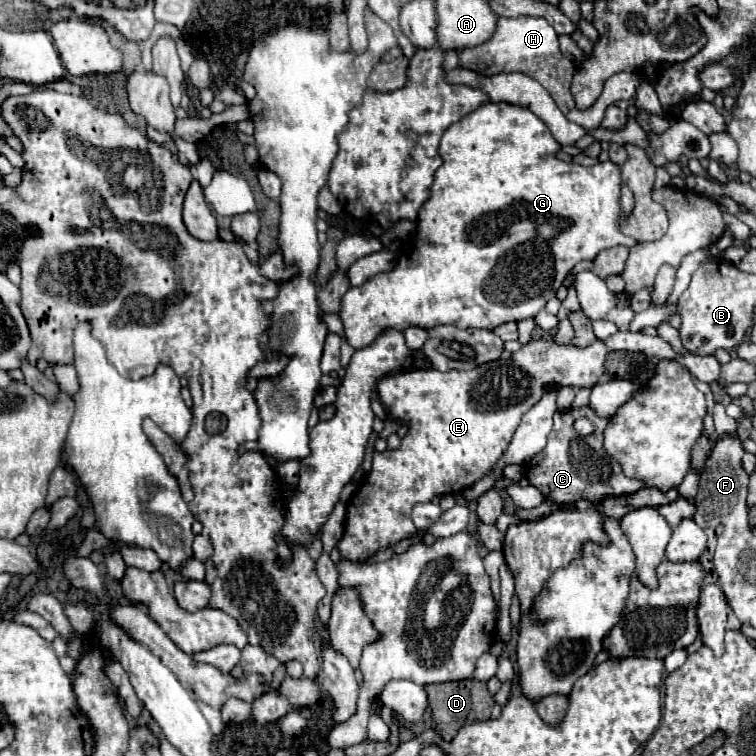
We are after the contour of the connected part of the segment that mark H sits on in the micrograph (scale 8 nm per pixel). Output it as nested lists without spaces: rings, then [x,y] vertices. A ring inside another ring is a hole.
[[[499,17],[497,31],[491,37],[491,41],[459,51],[459,65],[461,65],[461,69],[471,69],[471,71],[487,75],[487,77],[497,75],[497,73],[511,73],[511,71],[525,73],[525,75],[537,79],[549,91],[549,95],[555,99],[557,107],[563,113],[569,113],[571,109],[575,109],[575,101],[569,91],[573,73],[575,73],[575,65],[573,65],[573,61],[563,57],[563,53],[559,51],[557,33],[545,19]]]

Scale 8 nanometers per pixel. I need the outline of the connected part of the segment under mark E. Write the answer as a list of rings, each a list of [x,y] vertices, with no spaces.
[[[539,339],[521,345],[521,349],[515,351],[509,357],[509,361],[489,361],[471,371],[441,373],[437,369],[413,369],[381,379],[377,385],[381,403],[389,407],[393,417],[409,423],[409,431],[401,439],[401,445],[397,449],[385,449],[383,453],[373,455],[369,485],[365,479],[365,483],[353,493],[353,497],[347,503],[345,533],[337,543],[341,555],[353,561],[365,561],[375,553],[417,535],[417,529],[411,521],[411,509],[415,503],[431,501],[437,495],[457,495],[481,477],[485,477],[507,451],[511,437],[519,427],[519,421],[525,415],[525,411],[529,411],[531,405],[535,405],[537,399],[541,399],[543,387],[547,383],[557,383],[559,387],[593,387],[605,375],[603,363],[607,353],[607,345],[599,339],[595,339],[595,343],[591,343],[585,349],[573,345],[557,345],[551,339]]]

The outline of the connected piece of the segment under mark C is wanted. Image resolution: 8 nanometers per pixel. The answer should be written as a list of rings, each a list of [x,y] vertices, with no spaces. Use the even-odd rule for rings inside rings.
[[[589,407],[581,409],[567,409],[567,411],[557,411],[553,417],[553,429],[547,437],[545,445],[545,459],[543,451],[533,455],[525,465],[525,477],[531,485],[535,485],[547,499],[555,503],[573,503],[577,499],[589,499],[589,501],[599,501],[605,495],[625,495],[643,489],[641,481],[627,479],[625,473],[621,471],[621,465],[611,459],[605,449],[603,449],[603,429],[609,423],[609,419],[597,417]],[[579,417],[587,417],[593,425],[595,431],[591,435],[579,437],[573,423]]]

